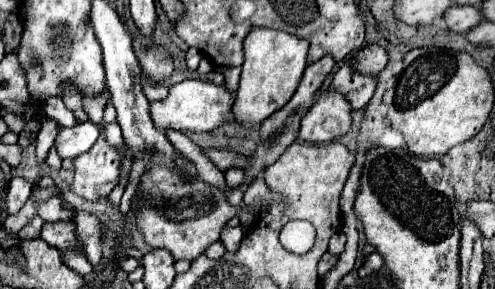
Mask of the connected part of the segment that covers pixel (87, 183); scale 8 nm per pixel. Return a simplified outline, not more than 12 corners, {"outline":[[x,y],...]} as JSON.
{"outline":[[104,109],[98,142],[74,160],[70,190],[86,200],[106,198],[120,176],[120,154],[102,125],[116,121]]}

